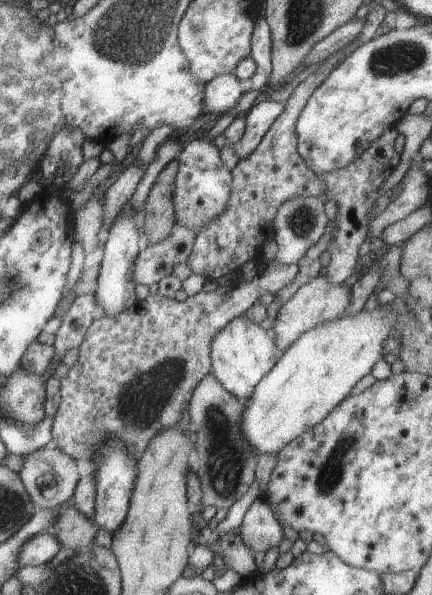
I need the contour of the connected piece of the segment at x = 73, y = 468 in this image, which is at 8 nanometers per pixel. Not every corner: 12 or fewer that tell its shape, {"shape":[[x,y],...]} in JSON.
{"shape":[[43,448],[17,472],[34,506],[72,502],[77,460]]}

